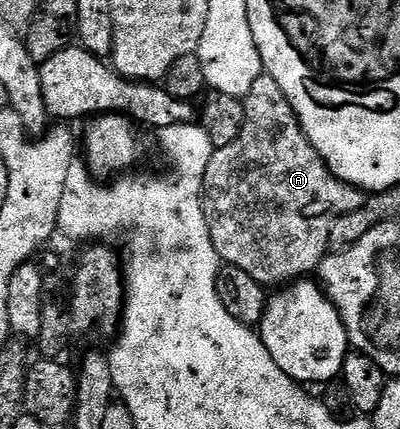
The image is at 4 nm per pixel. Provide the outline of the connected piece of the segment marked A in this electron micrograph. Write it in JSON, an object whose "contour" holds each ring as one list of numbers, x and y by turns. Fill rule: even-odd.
{"contour":[[266,73,259,75,242,101,244,121,237,141,216,147,205,169,205,225,209,225,213,249,217,249,226,266,249,273,253,281,268,289,279,289,318,272,329,254,329,229,333,221,345,213,353,213,353,209,361,209,365,195,359,188,341,181,325,165,309,137,305,137,285,93,281,93,281,85,273,77]]}

